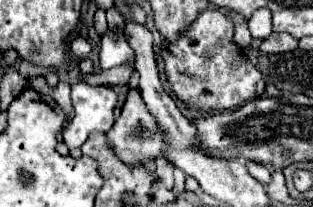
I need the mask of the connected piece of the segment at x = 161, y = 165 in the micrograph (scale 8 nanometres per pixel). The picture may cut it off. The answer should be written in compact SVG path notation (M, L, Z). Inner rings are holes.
M156 159L156 175L158 175L158 179L162 181L162 185L164 185L166 189L172 189L172 185L174 185L172 173L174 173L174 165L172 165L170 161L166 161L166 159Z

